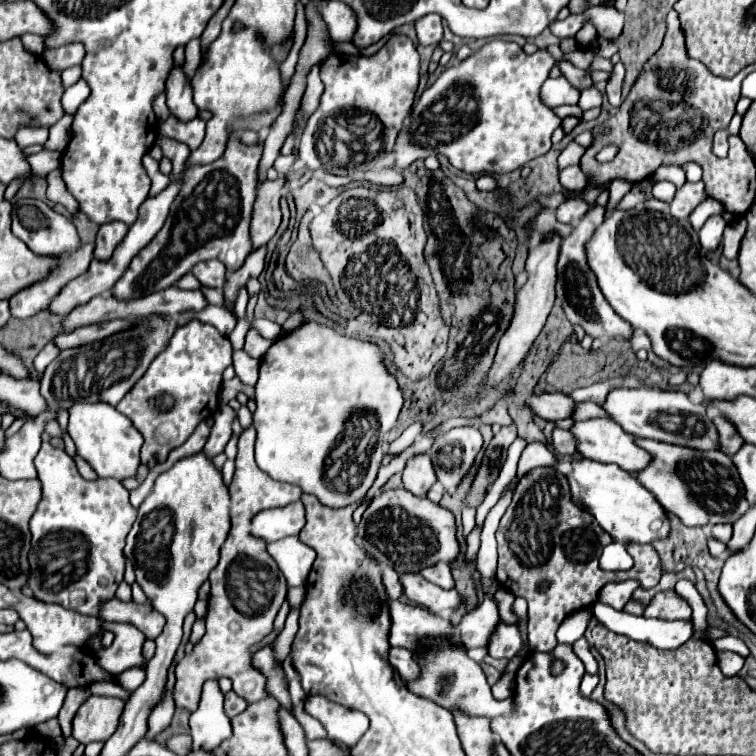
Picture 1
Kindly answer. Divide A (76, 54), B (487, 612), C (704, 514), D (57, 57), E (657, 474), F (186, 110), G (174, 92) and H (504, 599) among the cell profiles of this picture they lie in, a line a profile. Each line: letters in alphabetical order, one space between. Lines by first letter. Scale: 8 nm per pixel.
A D
B
C E
F G
H

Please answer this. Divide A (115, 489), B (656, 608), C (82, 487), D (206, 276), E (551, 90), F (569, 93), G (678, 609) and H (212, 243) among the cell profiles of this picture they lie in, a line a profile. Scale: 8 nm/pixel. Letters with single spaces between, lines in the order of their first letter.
A C
B G
D
E F
H

